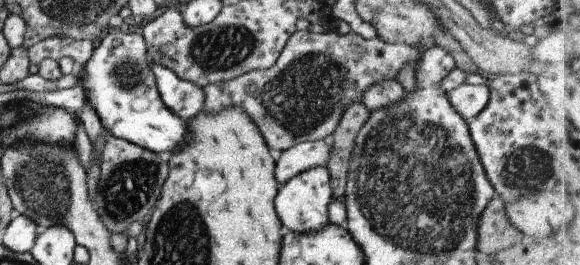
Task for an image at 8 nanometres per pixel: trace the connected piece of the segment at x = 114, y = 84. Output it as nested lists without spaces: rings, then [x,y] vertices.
[[[126,28],[111,29],[108,35],[100,41],[100,45],[94,49],[88,63],[83,68],[78,68],[77,72],[81,78],[79,85],[86,89],[86,103],[90,103],[94,107],[102,123],[102,128],[106,132],[116,138],[138,145],[138,147],[148,149],[156,155],[166,151],[174,153],[188,143],[188,122],[180,119],[163,103],[158,87],[156,87],[156,77],[154,77],[147,59],[146,43],[140,33],[131,32]]]

